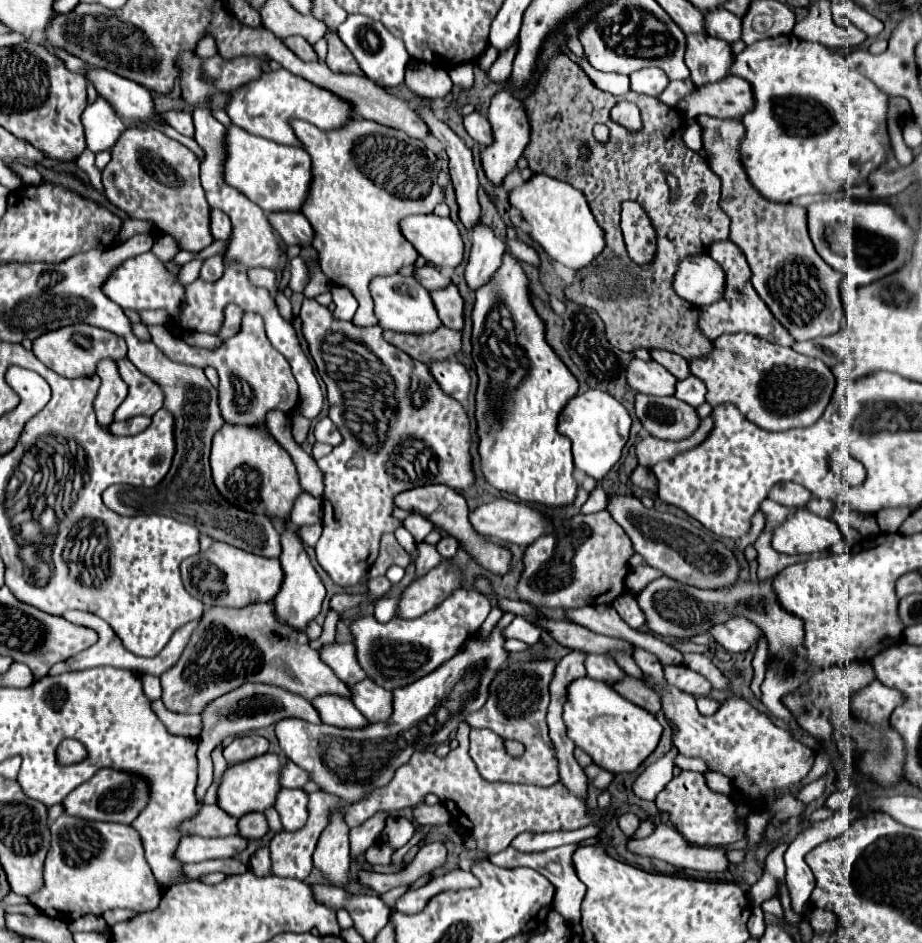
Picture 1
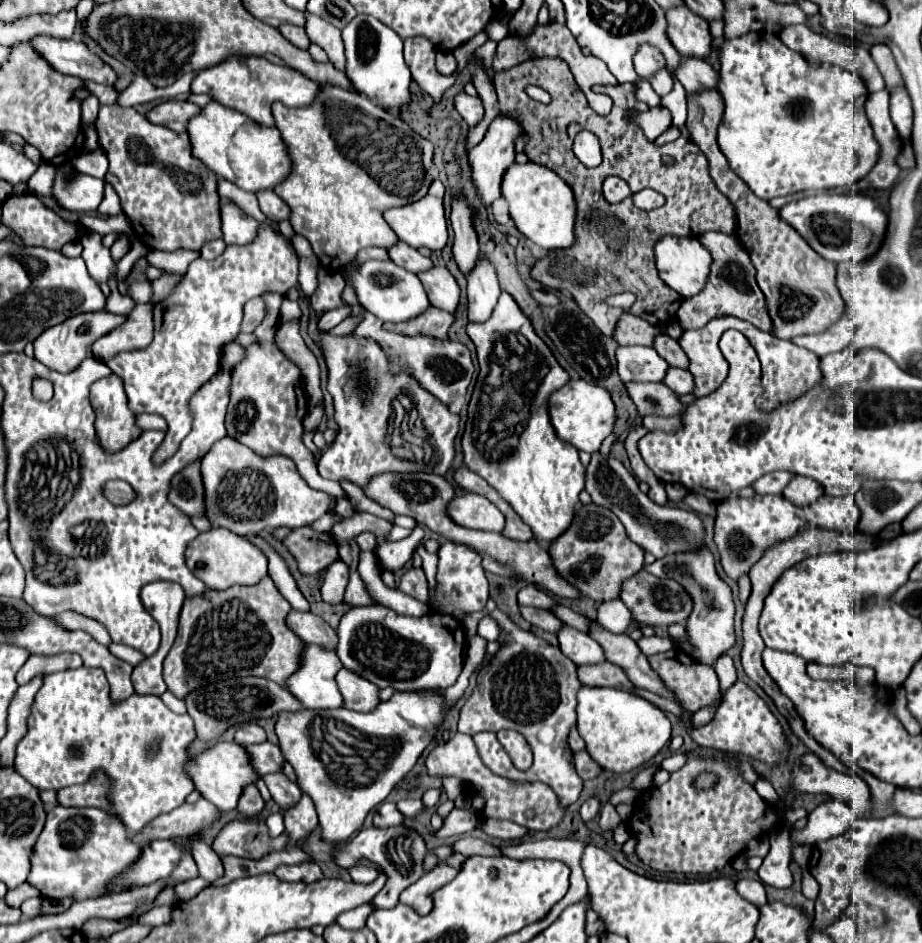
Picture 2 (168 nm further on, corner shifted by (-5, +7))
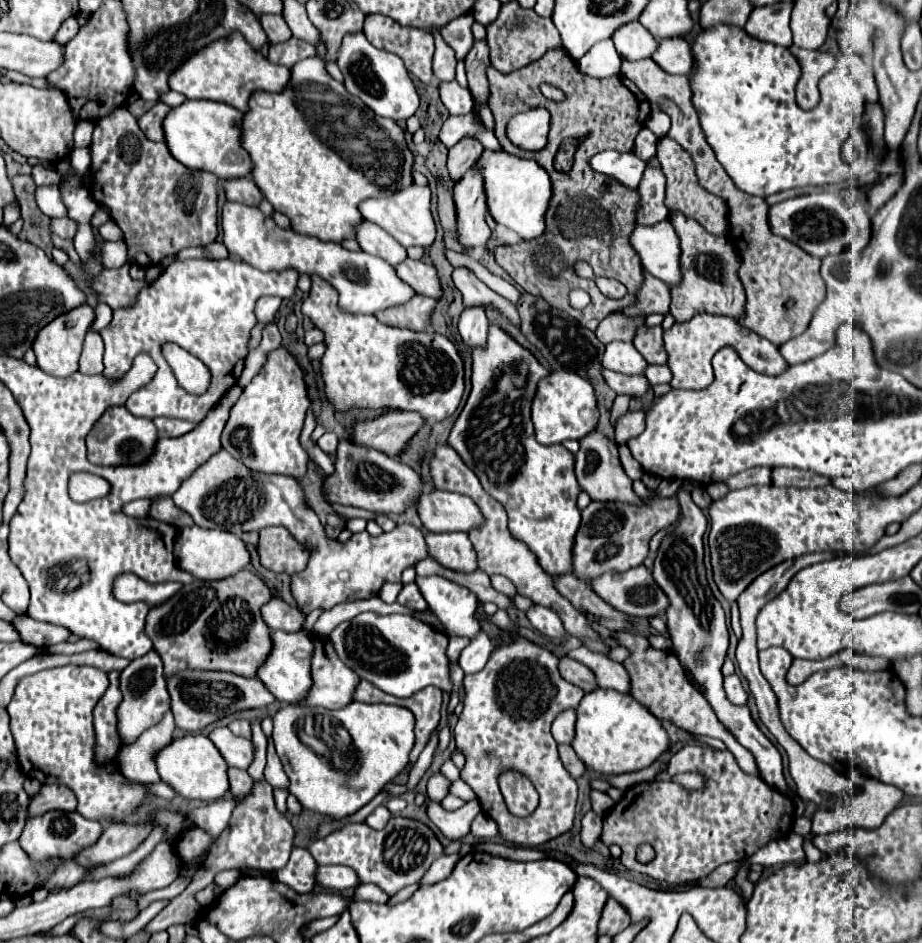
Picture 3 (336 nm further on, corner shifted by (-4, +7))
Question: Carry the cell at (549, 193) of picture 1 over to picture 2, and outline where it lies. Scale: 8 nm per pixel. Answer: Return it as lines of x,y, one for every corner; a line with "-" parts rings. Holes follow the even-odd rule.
532,161
520,165
514,163
504,171
502,197
508,201
508,213
516,223
516,229
536,245
544,249
570,247
574,243
574,215
576,203
572,189
548,167
536,165

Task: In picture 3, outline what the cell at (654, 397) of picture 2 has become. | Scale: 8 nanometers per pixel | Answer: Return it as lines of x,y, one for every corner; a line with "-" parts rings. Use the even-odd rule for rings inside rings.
603,369
603,377
607,381
607,385
617,393
617,395
629,395
629,397
643,397
651,385
649,381
641,375
641,377
629,377
629,375
619,375
615,371

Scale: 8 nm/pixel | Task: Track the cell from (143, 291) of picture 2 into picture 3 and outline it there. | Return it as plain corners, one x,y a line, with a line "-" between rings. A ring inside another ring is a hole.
119,107
95,123
89,149
91,195
97,203
111,209
113,221
125,233
129,247
127,263
95,277
93,289
99,293
99,301
111,309
123,309
131,307
138,292
147,285
130,278
131,265
157,265
165,255
179,253
185,247
209,245
217,239
217,177
179,163
165,141
149,141
127,107

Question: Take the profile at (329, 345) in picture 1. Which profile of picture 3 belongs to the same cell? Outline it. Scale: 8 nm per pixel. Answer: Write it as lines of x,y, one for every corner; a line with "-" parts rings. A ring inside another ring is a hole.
387,409
377,417
365,417
353,423
351,441
377,449
389,457
399,457
423,425
425,419
417,411

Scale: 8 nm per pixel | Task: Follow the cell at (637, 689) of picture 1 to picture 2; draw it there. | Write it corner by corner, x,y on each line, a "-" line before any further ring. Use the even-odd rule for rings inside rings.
608,661
596,665
578,665
576,673
580,683
586,687
616,687
632,691
632,683
626,679
626,673

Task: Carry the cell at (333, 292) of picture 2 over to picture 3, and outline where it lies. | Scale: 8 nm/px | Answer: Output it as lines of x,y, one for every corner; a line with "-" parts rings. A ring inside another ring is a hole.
311,275
311,291
303,301
303,315
307,315
315,327
325,333
327,351
321,357
321,373
325,381
325,393
335,403
335,409
347,411
351,407
385,411
385,409
411,409
419,411
427,421
441,421
455,413
465,389
465,369
457,347
439,333
415,333
409,329
387,327
373,315
347,313
339,307
339,293
331,283
319,275

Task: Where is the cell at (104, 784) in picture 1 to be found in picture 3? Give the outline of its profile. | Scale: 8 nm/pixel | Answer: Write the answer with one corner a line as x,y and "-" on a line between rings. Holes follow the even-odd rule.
57,783
41,787
41,791
31,801
29,817
43,815
45,811
53,811
53,809
59,809
59,811
75,811
77,809
75,795
71,795
71,791
67,791
67,787
57,785

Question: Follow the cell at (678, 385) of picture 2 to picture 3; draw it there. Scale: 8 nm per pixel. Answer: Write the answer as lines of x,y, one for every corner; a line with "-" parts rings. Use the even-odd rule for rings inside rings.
649,365
645,371
645,377
649,379
651,385
661,385
661,383
671,383
673,373
667,365

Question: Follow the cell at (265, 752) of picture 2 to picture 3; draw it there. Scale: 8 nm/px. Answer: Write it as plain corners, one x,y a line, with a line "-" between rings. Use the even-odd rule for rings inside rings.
219,727
215,729
209,739
215,743
215,747
221,751
223,759
227,761
229,767
237,767
237,769
247,769
253,763
255,757
255,747
251,743
251,739
243,739
233,735
227,727

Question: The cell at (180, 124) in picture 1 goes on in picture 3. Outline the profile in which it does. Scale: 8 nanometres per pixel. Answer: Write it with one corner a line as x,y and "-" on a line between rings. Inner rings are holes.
157,101
145,115
141,115
139,127
143,129
143,133
151,139
151,141
163,141
165,133
163,133
163,119
167,117
167,113
171,111
169,105
165,105
163,101

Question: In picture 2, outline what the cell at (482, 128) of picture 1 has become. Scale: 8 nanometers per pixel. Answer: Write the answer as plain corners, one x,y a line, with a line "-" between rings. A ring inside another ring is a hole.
458,93
454,97
454,107
456,111
460,113
460,117
472,127
476,125
482,117
484,117
484,109
482,109
482,103
478,97
470,97
466,93

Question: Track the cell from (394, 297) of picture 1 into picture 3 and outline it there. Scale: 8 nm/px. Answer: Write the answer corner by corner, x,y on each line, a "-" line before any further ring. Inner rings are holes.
227,201
221,213
221,227
223,243
229,249
229,255
251,263
261,271
283,271
293,267
299,273
317,273
339,291
339,307
343,307
345,311
375,315
389,307
409,303
417,295
413,287
409,287
403,279
397,277
395,267
387,261
375,255
367,255
363,251
347,251
337,243
325,243
315,237
299,235
293,229
277,229
273,219
265,217
257,207

